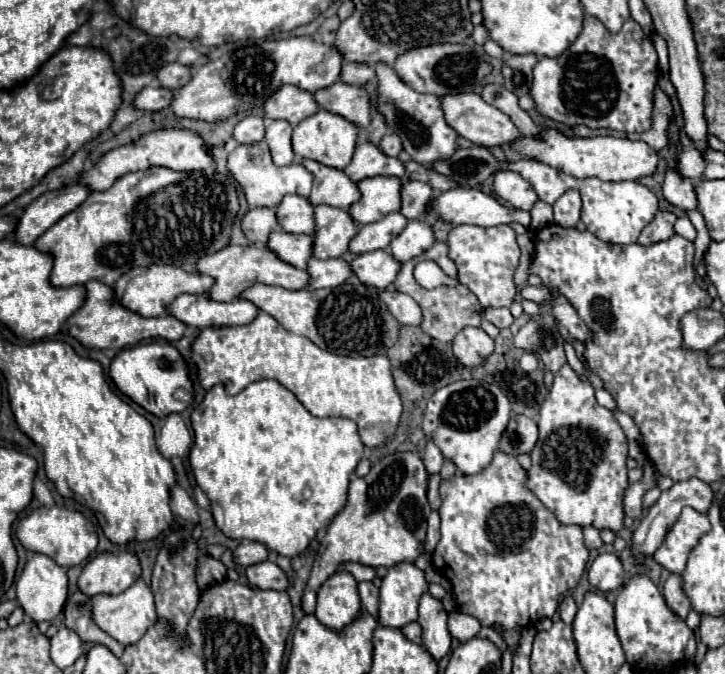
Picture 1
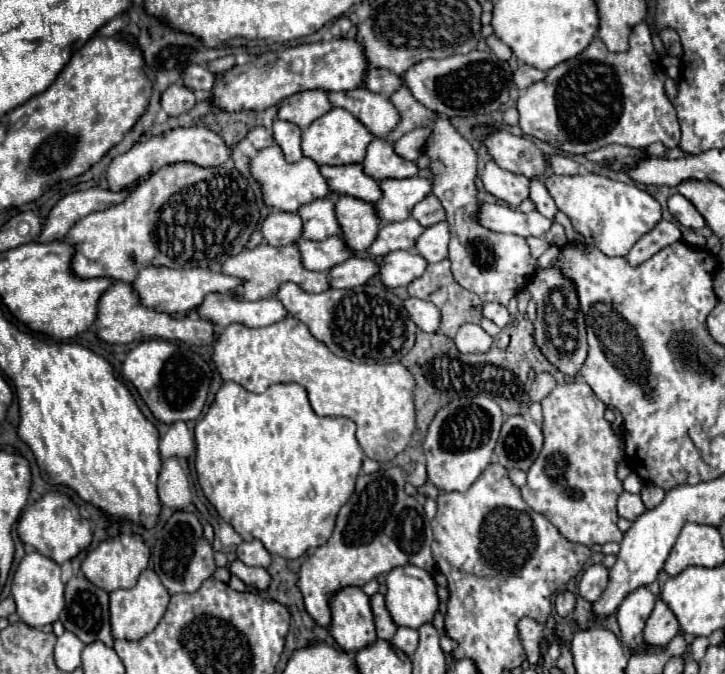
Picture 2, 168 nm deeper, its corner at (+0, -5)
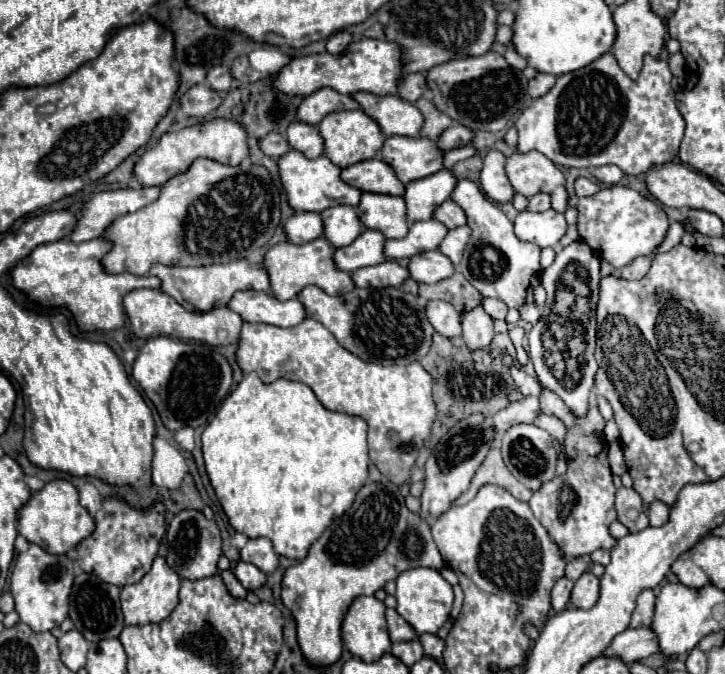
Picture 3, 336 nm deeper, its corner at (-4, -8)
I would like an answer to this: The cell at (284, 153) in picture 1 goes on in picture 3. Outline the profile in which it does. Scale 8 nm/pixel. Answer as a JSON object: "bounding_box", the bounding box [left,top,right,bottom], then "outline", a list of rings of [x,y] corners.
{"bounding_box":[288,121,324,159],"outline":[[[300,121],[292,123],[288,127],[288,143],[290,147],[302,151],[310,159],[320,157],[324,153],[324,139],[320,137],[318,129],[308,123],[300,123]]]}

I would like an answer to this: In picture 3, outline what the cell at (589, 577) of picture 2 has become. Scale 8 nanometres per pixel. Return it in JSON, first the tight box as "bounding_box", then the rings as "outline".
{"bounding_box":[570,573,598,609],"outline":[[[584,573],[572,589],[572,597],[570,597],[570,605],[576,609],[590,609],[594,607],[598,601],[598,577],[594,577],[592,573]]]}

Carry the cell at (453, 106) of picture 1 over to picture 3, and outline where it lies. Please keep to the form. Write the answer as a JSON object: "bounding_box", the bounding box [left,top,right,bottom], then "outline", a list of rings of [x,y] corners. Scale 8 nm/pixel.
{"bounding_box":[506,151,568,213],"outline":[[[514,151],[506,163],[508,179],[516,193],[524,197],[534,197],[538,193],[546,193],[552,199],[552,209],[564,213],[568,205],[566,179],[562,171],[546,159],[542,153],[518,153]]]}

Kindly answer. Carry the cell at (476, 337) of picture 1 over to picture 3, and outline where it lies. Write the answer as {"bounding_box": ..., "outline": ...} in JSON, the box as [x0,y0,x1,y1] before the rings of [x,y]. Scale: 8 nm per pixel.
{"bounding_box":[462,305,494,349],"outline":[[[476,305],[476,309],[464,315],[462,337],[468,349],[484,349],[490,345],[494,337],[494,327],[492,327],[492,317],[484,311],[482,305]]]}

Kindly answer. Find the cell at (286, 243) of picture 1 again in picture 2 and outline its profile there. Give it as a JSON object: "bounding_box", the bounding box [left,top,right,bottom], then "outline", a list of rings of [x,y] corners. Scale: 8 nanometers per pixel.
{"bounding_box":[296,236,352,272],"outline":[[[340,236],[326,238],[324,242],[312,242],[312,240],[300,238],[296,246],[300,250],[300,258],[304,258],[304,268],[316,270],[316,272],[328,272],[332,266],[352,256],[352,252],[344,246]]]}

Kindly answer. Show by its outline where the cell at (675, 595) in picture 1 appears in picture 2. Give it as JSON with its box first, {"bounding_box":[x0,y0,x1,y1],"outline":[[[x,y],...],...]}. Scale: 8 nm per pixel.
{"bounding_box":[644,598,680,646],"outline":[[[658,598],[654,612],[646,620],[646,628],[644,628],[646,642],[654,646],[666,646],[678,632],[680,632],[680,624],[676,622],[676,616]]]}

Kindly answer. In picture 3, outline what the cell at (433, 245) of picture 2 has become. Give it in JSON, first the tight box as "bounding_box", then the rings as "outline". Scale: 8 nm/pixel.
{"bounding_box":[440,225,472,265],"outline":[[[468,225],[456,227],[456,229],[448,231],[448,235],[444,237],[444,241],[442,241],[442,245],[440,245],[440,251],[442,251],[446,257],[450,257],[454,265],[458,265],[470,235],[472,235],[472,229],[468,229]]]}

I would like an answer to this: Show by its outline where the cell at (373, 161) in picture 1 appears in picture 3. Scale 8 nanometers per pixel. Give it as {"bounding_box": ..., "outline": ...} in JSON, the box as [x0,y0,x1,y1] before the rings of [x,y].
{"bounding_box":[382,137,444,183],"outline":[[[386,137],[382,147],[382,159],[390,163],[402,183],[424,179],[444,165],[444,153],[436,141],[426,137]]]}

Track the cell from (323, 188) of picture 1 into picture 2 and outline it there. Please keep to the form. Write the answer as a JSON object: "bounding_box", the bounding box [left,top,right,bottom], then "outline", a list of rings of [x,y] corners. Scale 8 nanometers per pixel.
{"bounding_box":[320,164,382,204],"outline":[[[348,164],[348,166],[320,166],[320,174],[324,174],[328,186],[332,186],[334,194],[352,196],[364,202],[374,204],[382,192],[376,180],[366,176],[362,172],[360,164]]]}

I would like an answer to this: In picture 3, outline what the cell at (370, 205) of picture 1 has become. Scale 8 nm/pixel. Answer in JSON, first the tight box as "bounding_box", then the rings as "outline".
{"bounding_box":[404,169,458,223],"outline":[[[440,169],[430,177],[410,181],[404,193],[406,207],[408,207],[408,223],[432,219],[436,207],[450,199],[456,181],[458,179],[450,169]]]}

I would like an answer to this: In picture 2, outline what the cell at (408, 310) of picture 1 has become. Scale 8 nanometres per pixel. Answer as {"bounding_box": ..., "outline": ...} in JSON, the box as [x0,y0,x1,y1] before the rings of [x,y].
{"bounding_box":[404,298,440,332],"outline":[[[408,298],[408,300],[404,300],[404,308],[408,310],[408,316],[412,318],[412,322],[416,322],[416,326],[422,332],[436,332],[438,330],[440,310],[432,302]]]}

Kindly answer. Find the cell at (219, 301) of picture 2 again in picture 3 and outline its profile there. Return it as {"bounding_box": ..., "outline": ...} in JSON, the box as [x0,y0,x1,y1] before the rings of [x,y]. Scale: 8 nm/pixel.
{"bounding_box":[228,291,306,327],"outline":[[[238,291],[228,307],[244,321],[258,321],[276,327],[294,327],[306,319],[306,309],[298,299],[278,301],[268,291]]]}

